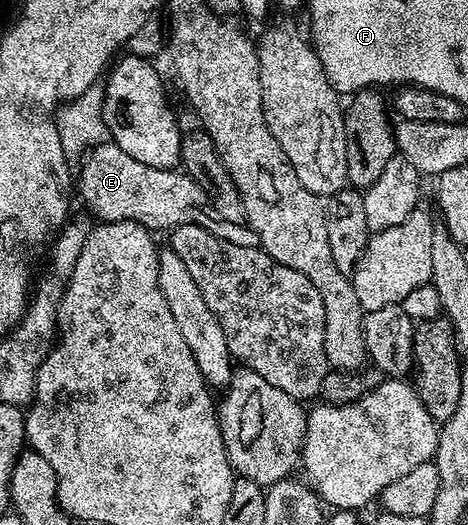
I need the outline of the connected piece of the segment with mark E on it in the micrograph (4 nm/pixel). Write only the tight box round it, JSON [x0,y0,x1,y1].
[78,144,260,248]

